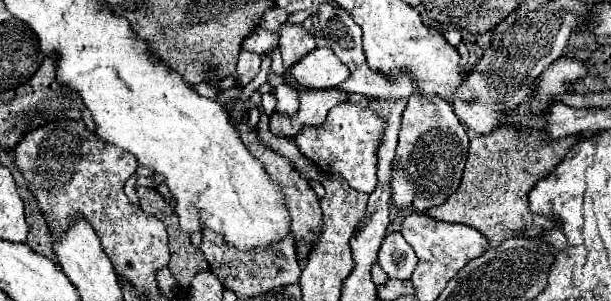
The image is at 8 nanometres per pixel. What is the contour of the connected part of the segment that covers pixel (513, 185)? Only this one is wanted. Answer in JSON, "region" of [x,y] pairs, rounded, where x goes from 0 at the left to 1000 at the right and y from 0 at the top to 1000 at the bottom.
{"region":[[[846,409],[817,422],[800,455],[777,455],[771,462],[768,528],[751,628],[725,681],[702,694],[699,714],[709,714],[718,734],[777,754],[797,787],[800,821],[813,821],[830,787],[843,781],[879,787],[889,767],[905,761],[912,741],[902,721],[879,714],[866,694],[866,635],[879,615],[879,601],[908,568],[944,468],[948,449],[928,449],[912,468],[885,468],[882,442],[866,442],[866,422]]]}

